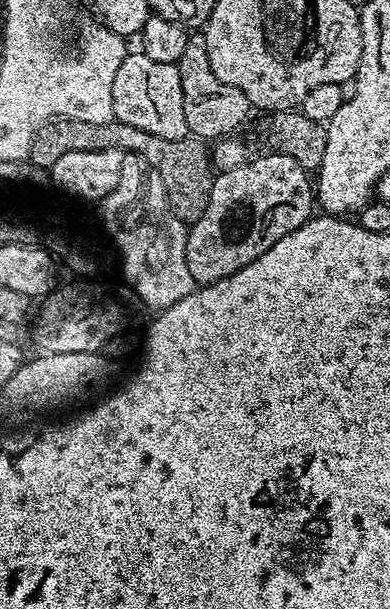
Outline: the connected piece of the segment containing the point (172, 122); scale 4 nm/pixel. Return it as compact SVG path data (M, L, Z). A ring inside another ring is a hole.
M128 53L124 61L120 61L120 69L112 80L112 109L115 120L147 130L157 137L174 139L188 135L180 73L173 63L152 61L152 57L141 53Z

